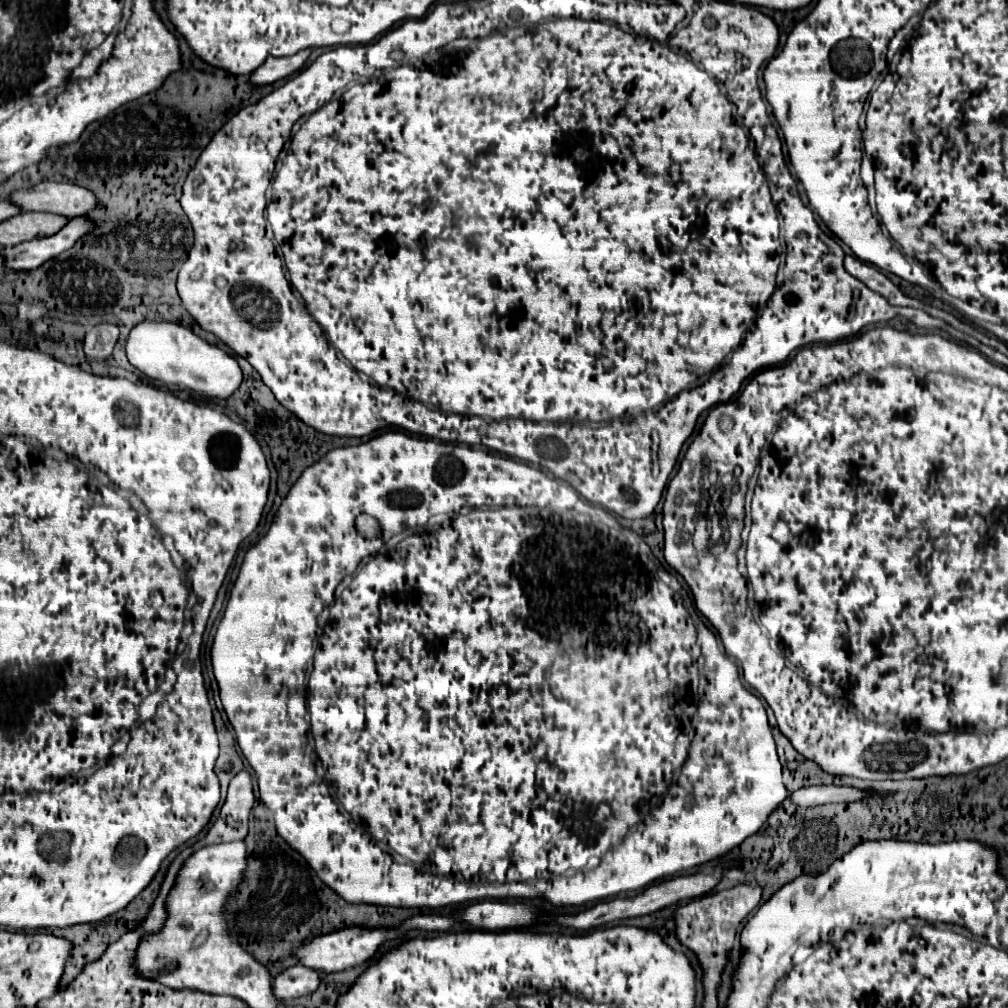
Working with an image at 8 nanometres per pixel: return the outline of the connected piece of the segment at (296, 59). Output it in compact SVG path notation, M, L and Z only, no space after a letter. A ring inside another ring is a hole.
M302 50L302 52L298 52L294 56L288 56L288 58L268 58L250 76L250 84L252 86L268 86L268 84L274 84L274 82L290 76L298 68L302 68L302 64L306 62L308 56L310 56L310 50Z

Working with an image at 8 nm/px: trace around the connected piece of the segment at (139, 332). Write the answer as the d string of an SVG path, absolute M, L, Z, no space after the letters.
M142 322L132 328L126 342L128 362L149 379L168 387L180 387L206 396L228 398L242 384L242 370L234 356L174 322Z

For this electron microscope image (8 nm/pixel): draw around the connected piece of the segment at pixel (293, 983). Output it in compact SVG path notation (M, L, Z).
M290 966L282 974L278 974L272 982L272 992L278 1000L294 1000L306 994L312 994L320 984L318 972L304 966Z

